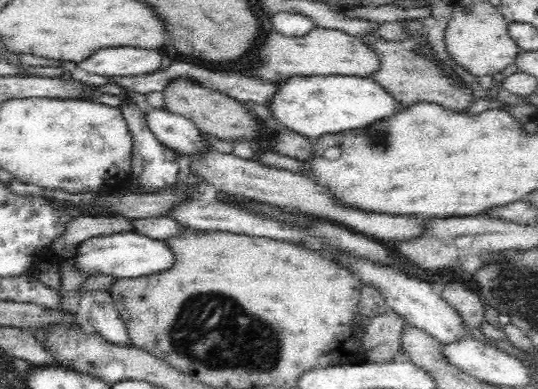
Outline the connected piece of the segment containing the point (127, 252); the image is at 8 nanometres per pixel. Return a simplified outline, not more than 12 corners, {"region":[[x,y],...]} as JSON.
{"region":[[133,231],[77,244],[73,268],[132,279],[165,272],[176,254]]}

